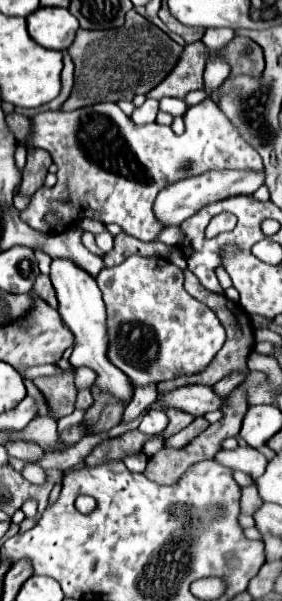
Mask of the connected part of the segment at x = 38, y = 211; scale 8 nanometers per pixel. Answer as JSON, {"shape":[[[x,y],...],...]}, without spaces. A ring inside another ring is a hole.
{"shape":[[[209,28],[205,32],[201,42],[209,52],[203,86],[207,98],[187,110],[185,132],[181,136],[177,136],[169,126],[161,126],[157,122],[135,126],[113,102],[99,102],[71,112],[53,110],[37,114],[31,120],[33,136],[29,138],[29,144],[51,154],[59,168],[57,184],[53,188],[39,188],[29,206],[21,212],[21,220],[35,230],[53,234],[43,220],[43,216],[53,210],[59,216],[57,232],[69,226],[69,222],[95,218],[103,224],[115,222],[125,234],[143,242],[153,242],[165,228],[165,224],[155,220],[153,212],[159,188],[167,188],[167,184],[175,184],[175,180],[199,176],[209,170],[263,172],[265,168],[257,150],[239,136],[235,126],[211,100],[213,90],[217,90],[231,72],[221,50],[233,40],[233,36],[235,32],[231,28]]]}

